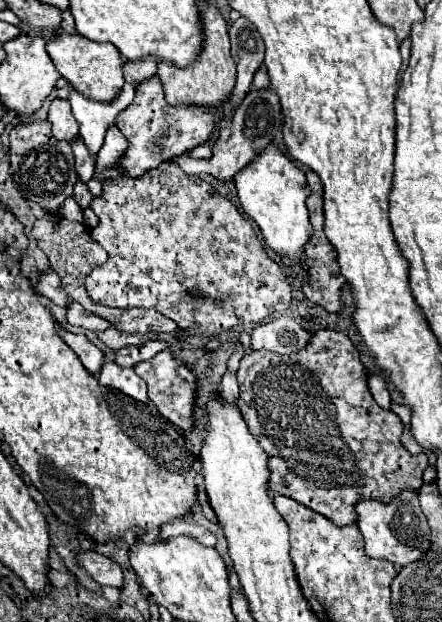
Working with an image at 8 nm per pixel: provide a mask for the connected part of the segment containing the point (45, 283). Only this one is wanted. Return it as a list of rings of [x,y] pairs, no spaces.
[[[52,270],[40,274],[38,284],[36,284],[36,292],[40,292],[46,298],[50,298],[56,306],[66,306],[68,304],[68,296],[66,296],[66,292],[60,286],[60,278]]]

